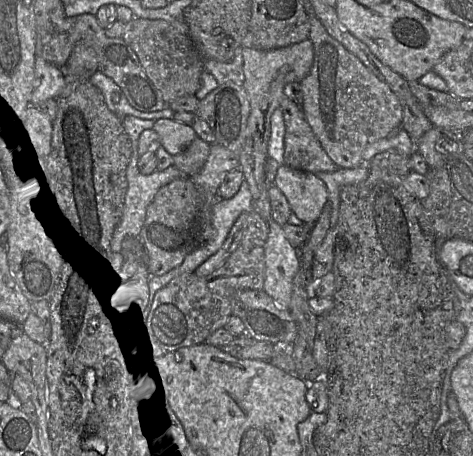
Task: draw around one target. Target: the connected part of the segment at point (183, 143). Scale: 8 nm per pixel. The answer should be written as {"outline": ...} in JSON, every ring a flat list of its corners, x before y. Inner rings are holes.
{"outline":[[158,119,153,124,160,145,173,157,184,151,197,138,191,127,172,119]]}

